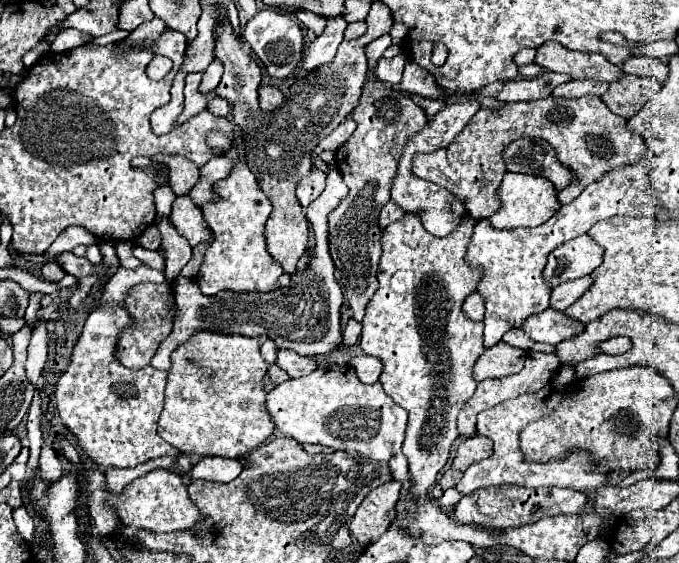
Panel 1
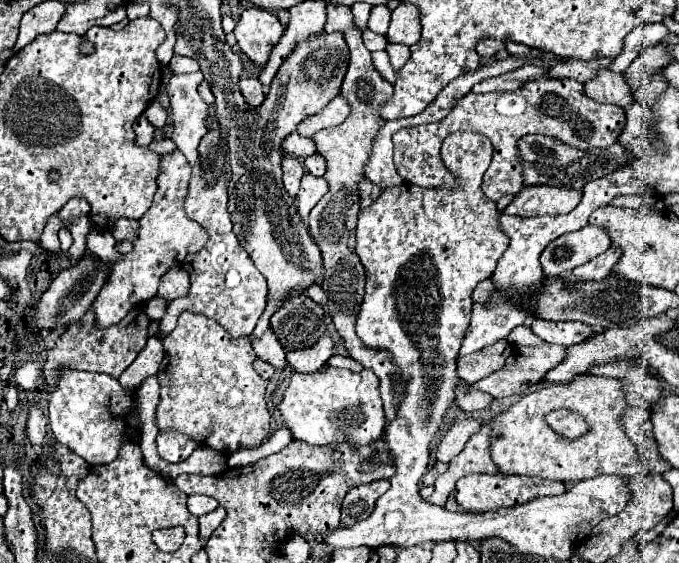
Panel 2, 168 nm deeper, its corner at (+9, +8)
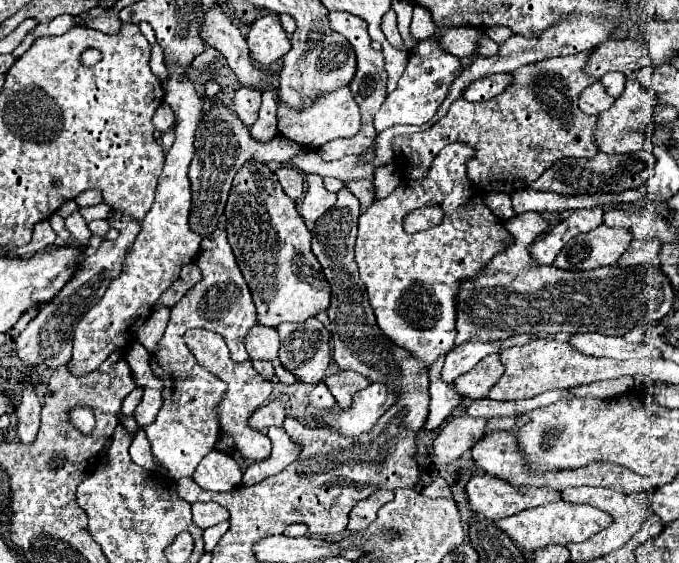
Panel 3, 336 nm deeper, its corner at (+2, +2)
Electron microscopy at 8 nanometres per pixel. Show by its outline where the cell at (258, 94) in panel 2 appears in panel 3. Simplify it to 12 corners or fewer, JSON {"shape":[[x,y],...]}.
{"shape":[[239,88],[233,104],[241,122],[251,126],[257,120],[261,92]]}

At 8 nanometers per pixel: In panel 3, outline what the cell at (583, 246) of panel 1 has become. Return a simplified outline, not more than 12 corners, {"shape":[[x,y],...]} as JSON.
{"shape":[[605,224],[575,236],[553,266],[593,270],[615,264],[633,234]]}

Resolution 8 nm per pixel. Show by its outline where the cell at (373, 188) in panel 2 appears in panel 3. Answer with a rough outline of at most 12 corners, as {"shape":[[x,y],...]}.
{"shape":[[349,180],[345,188],[359,198],[361,210],[371,206],[371,180]]}

